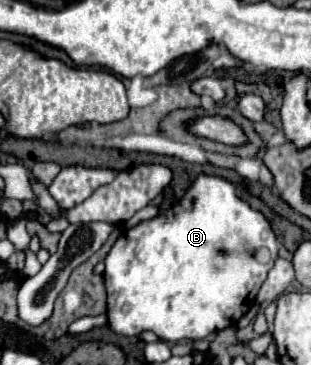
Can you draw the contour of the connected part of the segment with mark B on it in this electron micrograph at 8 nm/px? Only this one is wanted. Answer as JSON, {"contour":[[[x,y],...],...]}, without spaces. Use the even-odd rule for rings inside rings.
{"contour":[[[202,174],[202,176],[198,176],[198,180],[192,184],[192,188],[188,190],[188,194],[180,202],[176,202],[162,216],[156,216],[152,220],[144,220],[138,226],[130,228],[130,230],[124,230],[122,236],[112,246],[112,250],[108,252],[108,256],[104,260],[104,264],[106,264],[104,282],[106,282],[106,292],[108,292],[108,312],[106,312],[108,324],[110,324],[110,328],[116,334],[124,334],[124,336],[138,336],[138,334],[150,330],[160,340],[170,342],[170,344],[176,344],[176,342],[182,342],[182,340],[202,340],[202,338],[210,336],[212,332],[220,332],[226,326],[236,324],[240,320],[240,316],[242,316],[242,308],[244,308],[244,312],[248,312],[248,308],[252,306],[252,302],[254,302],[254,298],[258,294],[256,288],[260,288],[264,284],[270,268],[274,266],[276,256],[278,256],[278,242],[276,242],[276,236],[274,236],[268,220],[260,212],[252,210],[244,200],[240,200],[236,196],[234,184],[230,184],[228,180],[218,178],[218,176],[206,176],[206,174]],[[260,250],[266,250],[266,254],[264,254],[266,258],[264,260],[262,258],[258,260],[258,256],[256,256],[256,252],[260,252]]]}

